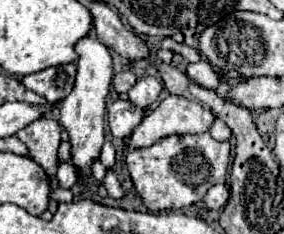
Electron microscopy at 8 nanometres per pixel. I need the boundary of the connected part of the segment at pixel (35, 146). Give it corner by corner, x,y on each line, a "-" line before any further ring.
40,118
26,128
22,128
18,134
20,142
26,144
28,156
36,160
50,178
54,178
58,170
58,160
56,160
56,150
60,144
60,124
56,120

